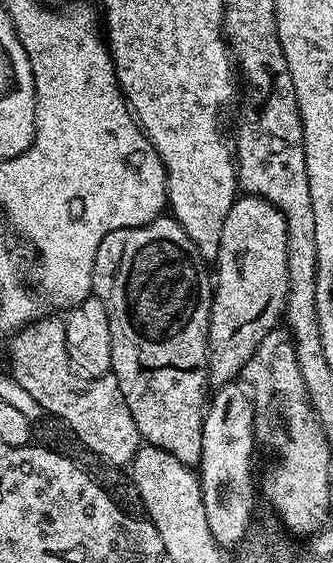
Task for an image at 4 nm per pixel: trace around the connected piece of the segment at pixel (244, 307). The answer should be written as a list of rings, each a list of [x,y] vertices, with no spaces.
[[[240,196],[232,203],[230,212],[226,212],[226,220],[222,220],[222,240],[218,240],[218,256],[214,260],[214,289],[212,291],[212,311],[208,321],[208,380],[213,387],[227,386],[233,380],[241,377],[246,360],[254,354],[254,348],[262,344],[262,336],[277,329],[282,318],[284,299],[288,297],[288,229],[284,213],[274,204],[270,204],[264,198],[255,196]]]

